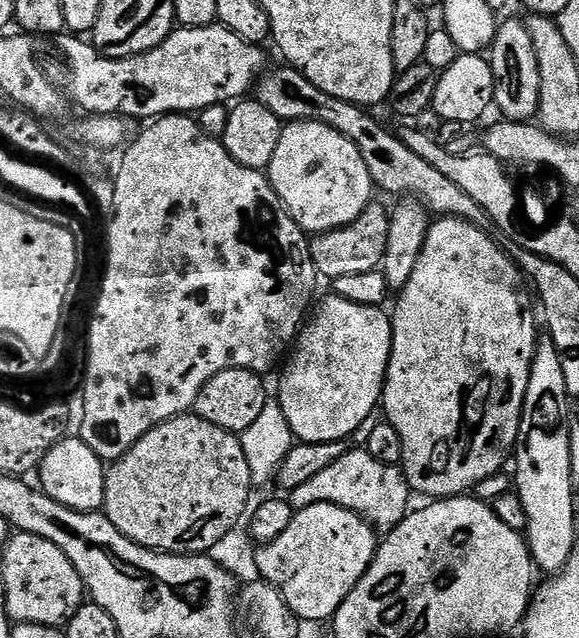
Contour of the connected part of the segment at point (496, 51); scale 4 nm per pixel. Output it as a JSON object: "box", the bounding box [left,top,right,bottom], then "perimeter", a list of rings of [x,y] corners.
{"box":[488,18,540,120],"perimeter":[[[503,18],[499,22],[488,58],[494,74],[494,107],[502,110],[507,120],[533,120],[540,105],[540,65],[536,62],[536,48],[532,46],[532,37],[521,18]]]}

